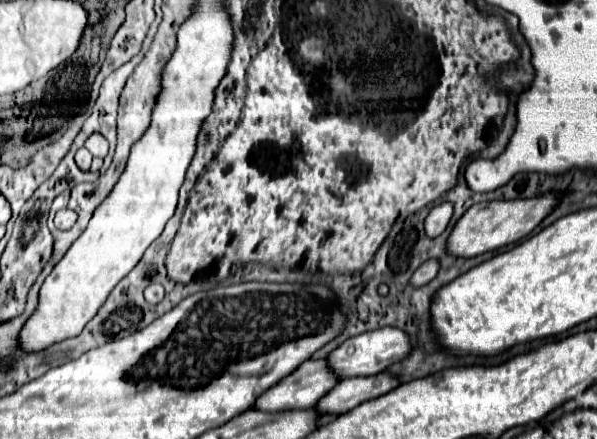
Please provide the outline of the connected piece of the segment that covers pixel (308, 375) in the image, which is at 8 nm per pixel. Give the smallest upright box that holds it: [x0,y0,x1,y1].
[255,359,339,409]

